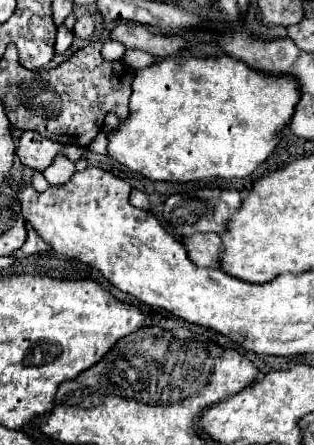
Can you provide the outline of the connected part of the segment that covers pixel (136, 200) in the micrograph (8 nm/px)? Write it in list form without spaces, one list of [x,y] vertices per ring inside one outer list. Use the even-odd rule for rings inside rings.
[[[133,189],[133,191],[131,191],[131,197],[129,197],[129,203],[131,203],[133,207],[137,207],[137,209],[149,211],[149,199],[147,199],[147,195],[145,195],[143,191]]]

